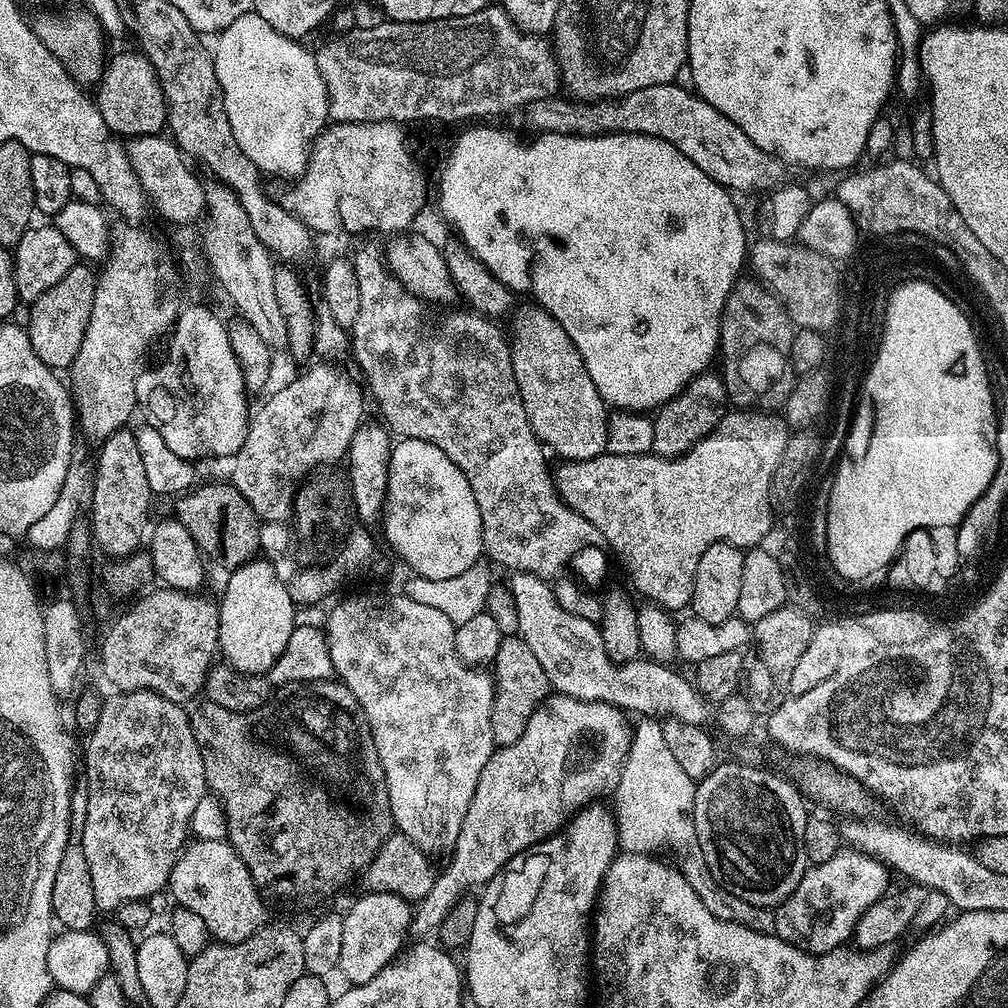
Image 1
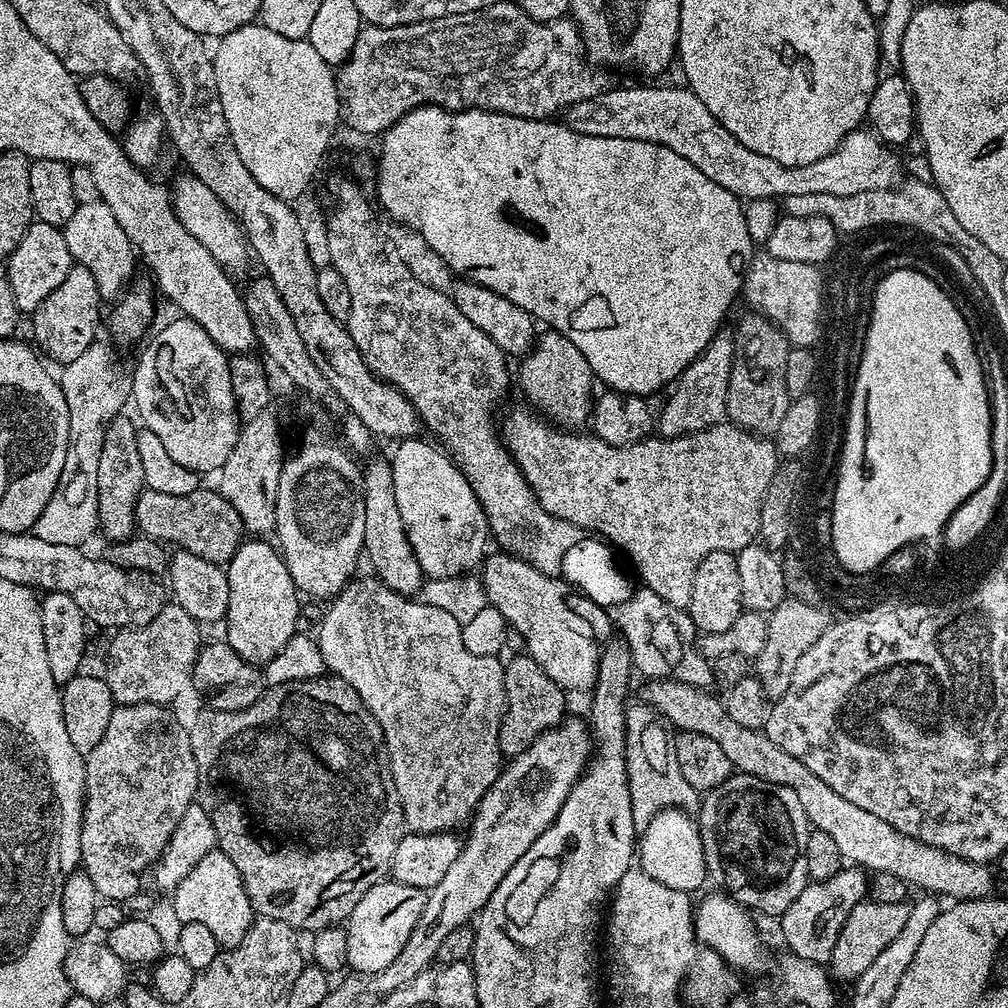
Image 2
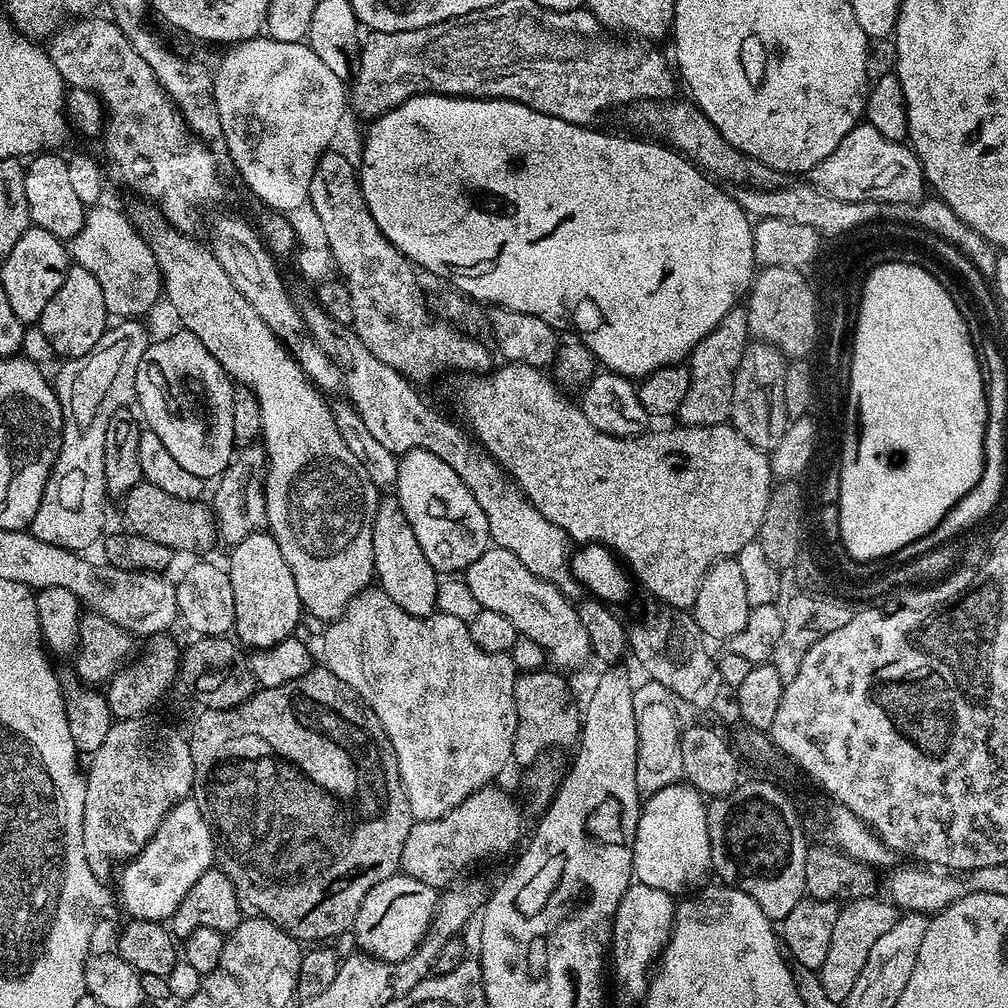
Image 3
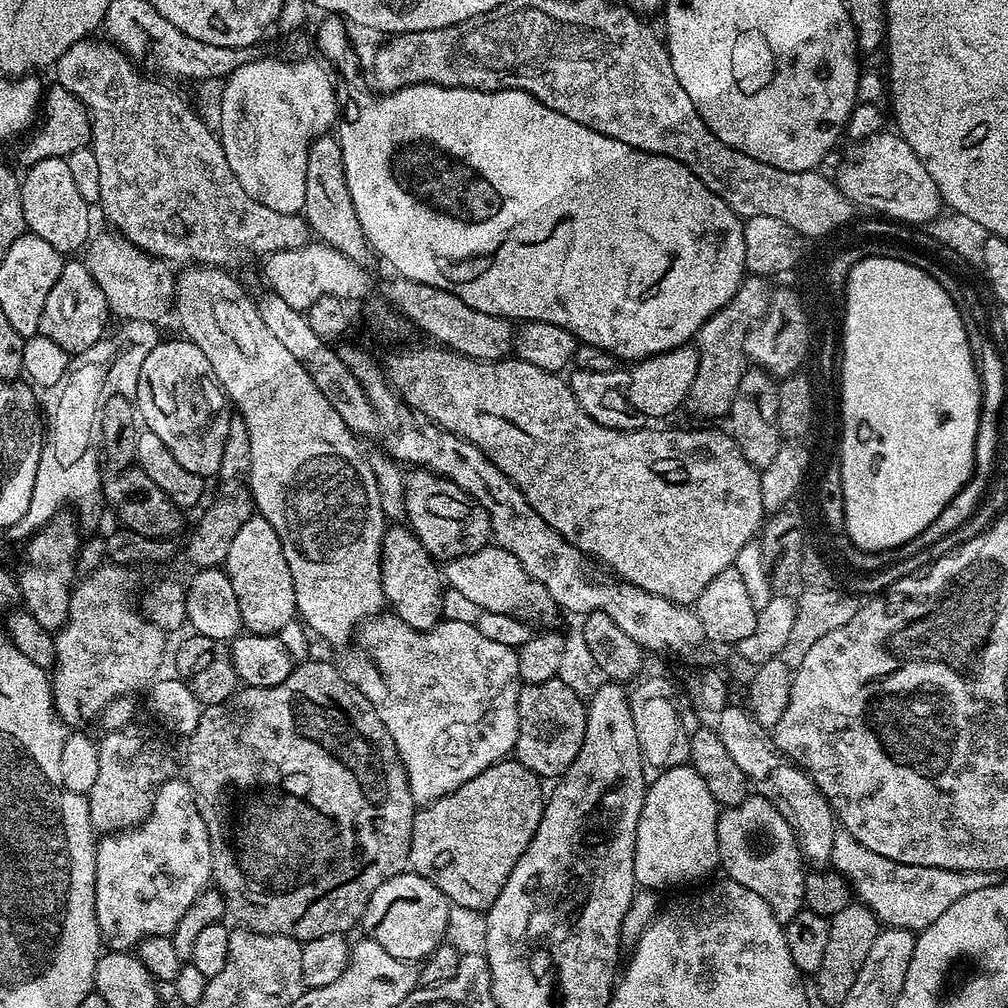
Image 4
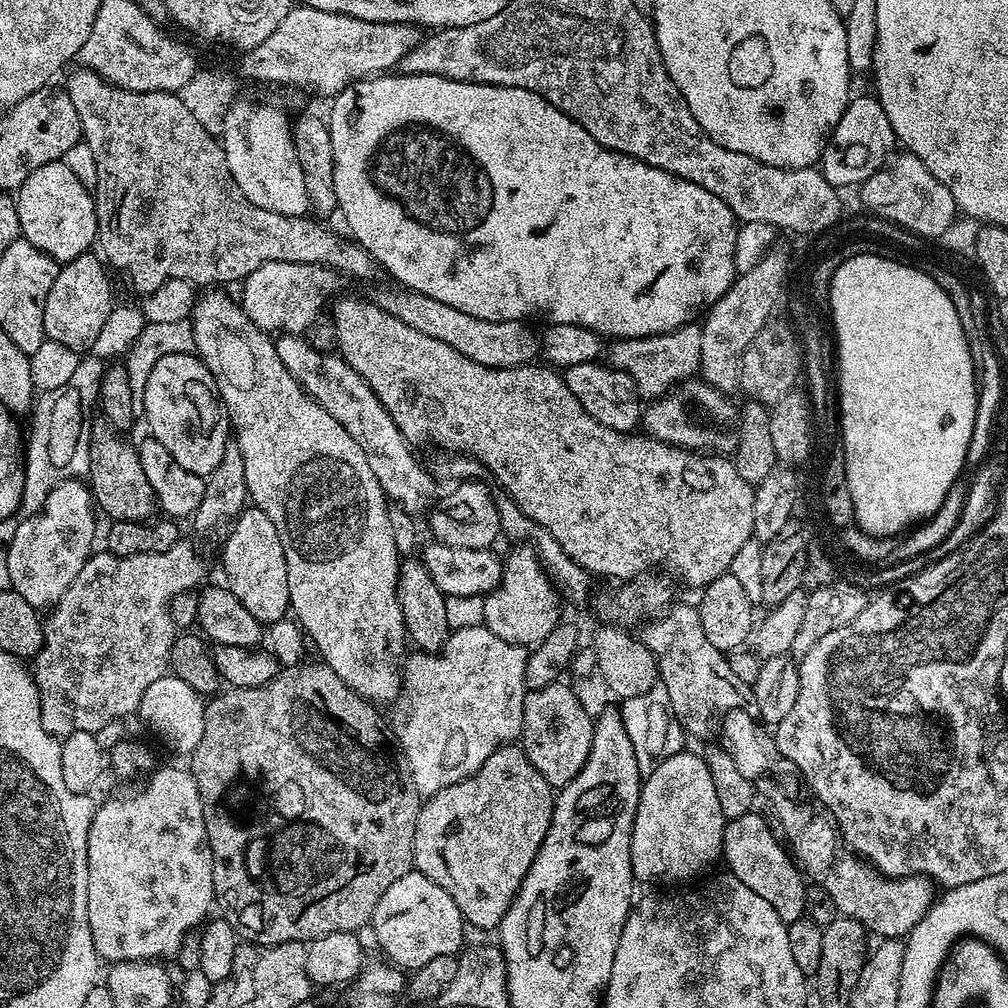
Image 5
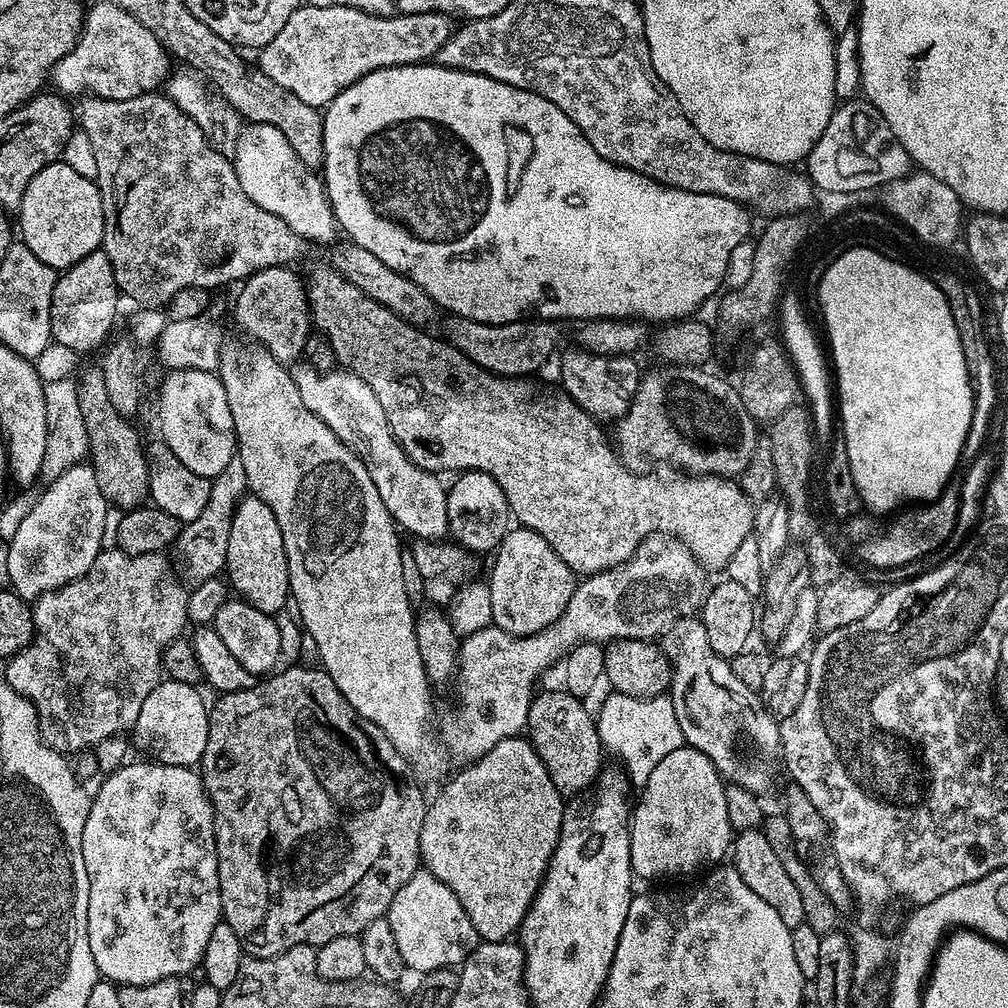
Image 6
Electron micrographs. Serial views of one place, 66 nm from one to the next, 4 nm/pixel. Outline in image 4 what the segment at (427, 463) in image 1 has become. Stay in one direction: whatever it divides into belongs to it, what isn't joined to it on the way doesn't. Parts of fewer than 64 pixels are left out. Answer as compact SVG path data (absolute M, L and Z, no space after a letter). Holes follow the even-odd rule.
M427 470L409 471L404 481L407 527L420 539L422 546L426 546L428 553L440 562L447 562L485 547L492 535L488 515L486 510L482 510L482 506L463 494L448 496L448 492L450 493L448 481Z

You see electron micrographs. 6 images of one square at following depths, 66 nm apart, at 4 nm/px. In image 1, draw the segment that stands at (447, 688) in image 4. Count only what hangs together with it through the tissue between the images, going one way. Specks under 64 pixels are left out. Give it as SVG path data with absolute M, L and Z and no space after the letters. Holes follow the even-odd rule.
M397 594L397 596L348 596L341 604L333 606L332 613L328 616L328 624L326 623L333 673L338 677L340 683L347 686L350 694L354 694L354 698L358 698L358 706L362 706L362 710L366 714L366 722L374 734L374 746L378 746L378 758L382 762L382 770L386 774L386 786L390 794L393 825L398 829L399 835L410 838L410 842L414 842L414 846L418 846L429 854L447 853L456 844L458 830L462 826L462 818L466 818L470 800L474 798L478 778L482 778L482 770L486 766L486 762L490 762L494 751L490 718L492 717L496 686L493 677L489 673L487 676L483 667L464 664L462 658L455 652L455 630L456 626L441 611L434 610L425 603L414 602L413 598L403 594Z

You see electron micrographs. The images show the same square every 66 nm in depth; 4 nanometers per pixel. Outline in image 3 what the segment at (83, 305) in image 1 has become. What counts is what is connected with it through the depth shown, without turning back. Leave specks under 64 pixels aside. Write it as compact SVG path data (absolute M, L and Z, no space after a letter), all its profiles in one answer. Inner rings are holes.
M72 266L66 274L66 282L58 286L54 298L50 298L46 310L42 310L38 329L40 328L41 334L48 339L49 346L60 358L73 360L86 354L86 350L90 350L90 346L94 346L94 342L102 338L109 324L110 317L106 310L106 302L102 299L102 286L98 286L98 278L94 278L90 270Z

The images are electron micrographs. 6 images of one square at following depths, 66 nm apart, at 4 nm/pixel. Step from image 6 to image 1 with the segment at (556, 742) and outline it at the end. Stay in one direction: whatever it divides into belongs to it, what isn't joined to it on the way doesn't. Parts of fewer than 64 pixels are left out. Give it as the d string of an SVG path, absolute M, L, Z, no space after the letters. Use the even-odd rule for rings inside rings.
M519 635L503 637L494 659L495 666L496 693L490 718L490 730L493 745L505 748L518 742L518 738L522 738L522 730L526 730L526 722L530 722L536 707L548 699L550 685L546 678L546 670L542 670L538 658L534 658L534 650L530 650L530 646L526 646L526 642L521 640Z

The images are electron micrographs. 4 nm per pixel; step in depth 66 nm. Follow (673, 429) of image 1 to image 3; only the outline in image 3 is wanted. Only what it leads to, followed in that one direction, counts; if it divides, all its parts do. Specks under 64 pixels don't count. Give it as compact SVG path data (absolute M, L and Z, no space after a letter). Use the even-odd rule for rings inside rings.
M740 306L729 310L722 322L718 322L718 326L714 326L714 330L710 330L710 334L702 338L702 342L698 342L698 346L692 351L688 368L690 390L686 390L686 398L682 398L682 406L678 413L681 425L701 428L729 423L734 398L734 374L749 343L747 314Z

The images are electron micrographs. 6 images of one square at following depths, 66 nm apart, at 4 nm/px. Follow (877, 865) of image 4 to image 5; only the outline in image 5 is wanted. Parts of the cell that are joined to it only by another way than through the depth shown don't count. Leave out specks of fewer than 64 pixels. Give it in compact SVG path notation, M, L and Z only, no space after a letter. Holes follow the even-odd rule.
M839 849L823 888L831 892L837 913L854 918L879 939L905 939L925 917L936 900L936 886L926 876L885 877L863 857L849 849Z

